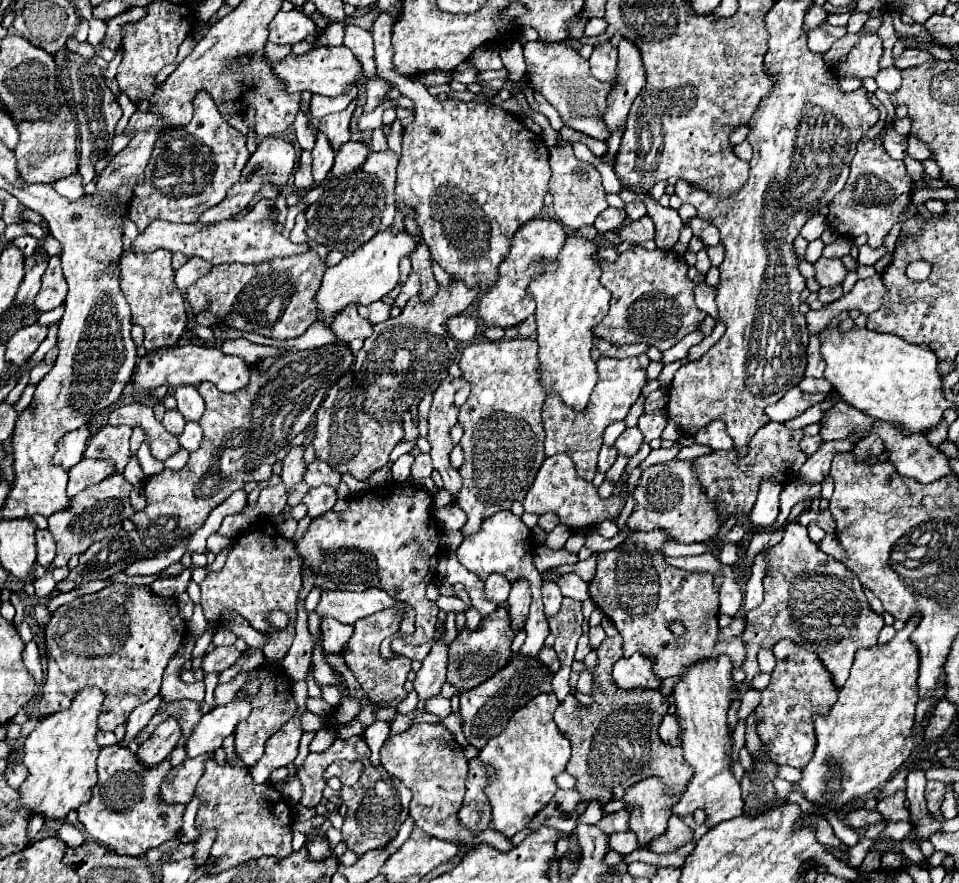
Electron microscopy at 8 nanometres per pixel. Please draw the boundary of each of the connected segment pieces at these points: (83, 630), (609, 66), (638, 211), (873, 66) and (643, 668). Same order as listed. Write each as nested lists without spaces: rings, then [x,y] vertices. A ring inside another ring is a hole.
[[[111,583],[111,585],[103,587],[103,589],[97,591],[97,593],[81,595],[81,597],[77,597],[75,601],[71,601],[71,603],[67,603],[67,605],[61,605],[61,607],[53,613],[53,617],[51,617],[47,629],[45,629],[47,653],[49,653],[49,673],[47,673],[47,681],[45,681],[43,689],[41,689],[41,709],[39,709],[39,713],[41,713],[41,715],[51,715],[51,713],[57,713],[57,711],[61,711],[61,709],[67,709],[69,703],[71,703],[71,699],[73,699],[73,695],[75,695],[81,687],[85,687],[85,685],[97,685],[97,687],[107,695],[107,699],[105,699],[105,703],[103,703],[103,707],[101,707],[101,715],[99,715],[99,729],[101,729],[101,731],[113,731],[117,725],[121,725],[121,723],[127,721],[127,717],[131,715],[131,709],[135,709],[135,707],[141,705],[141,703],[147,703],[151,697],[155,697],[155,695],[159,693],[163,671],[165,671],[169,659],[171,659],[171,657],[177,653],[177,649],[181,647],[183,635],[185,635],[185,621],[179,617],[177,601],[175,601],[173,597],[163,597],[163,595],[153,593],[149,585]]]
[[[609,43],[595,45],[589,63],[591,63],[591,75],[593,77],[597,77],[599,81],[607,81],[607,83],[615,81],[617,49],[613,49]]]
[[[637,201],[637,203],[627,203],[625,205],[625,211],[627,211],[627,215],[629,215],[629,219],[641,219],[643,215],[647,215],[647,209],[645,209],[645,205],[641,203],[641,201]]]
[[[863,33],[859,43],[851,49],[847,55],[845,63],[835,65],[835,75],[837,77],[857,77],[857,79],[867,79],[875,77],[879,73],[879,61],[881,61],[883,49],[881,49],[881,39],[875,33]]]
[[[639,653],[631,655],[629,659],[621,657],[613,665],[613,681],[623,689],[633,689],[633,687],[659,689],[661,687],[661,679],[651,673],[651,659]]]

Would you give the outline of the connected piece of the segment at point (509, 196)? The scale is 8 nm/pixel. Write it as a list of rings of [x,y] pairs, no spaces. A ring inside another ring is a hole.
[[[383,13],[375,19],[371,33],[375,39],[377,73],[391,81],[401,91],[401,95],[415,99],[415,119],[405,127],[403,151],[397,165],[395,207],[403,213],[403,217],[409,211],[415,211],[421,237],[427,243],[433,261],[441,269],[445,269],[453,279],[461,279],[471,289],[487,291],[499,279],[499,265],[505,261],[511,239],[519,227],[541,213],[543,197],[551,177],[549,149],[541,135],[529,131],[517,117],[499,107],[477,101],[437,101],[433,95],[429,95],[419,77],[397,75],[391,67],[393,23],[395,21]]]

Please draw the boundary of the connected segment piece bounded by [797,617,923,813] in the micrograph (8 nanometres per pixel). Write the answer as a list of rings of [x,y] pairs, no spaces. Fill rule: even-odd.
[[[917,617],[909,619],[905,629],[897,631],[885,645],[859,649],[855,653],[851,675],[839,689],[837,703],[827,715],[813,717],[817,747],[811,763],[801,769],[797,785],[801,787],[803,797],[813,803],[817,813],[821,811],[819,803],[835,809],[871,793],[873,789],[881,789],[883,783],[889,781],[889,777],[909,759],[913,749],[921,745],[923,729],[915,727],[915,705],[919,701],[919,653],[909,639],[917,621]],[[831,763],[839,767],[839,771]],[[831,781],[839,783],[839,791],[829,789]],[[825,795],[831,795],[831,801],[827,801]]]

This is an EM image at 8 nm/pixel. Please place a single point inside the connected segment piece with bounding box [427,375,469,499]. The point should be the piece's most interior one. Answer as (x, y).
(452, 393)

